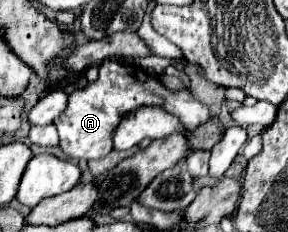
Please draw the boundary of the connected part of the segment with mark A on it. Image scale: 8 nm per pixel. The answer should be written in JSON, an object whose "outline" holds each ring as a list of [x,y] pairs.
{"outline":[[[107,59],[99,65],[97,81],[89,83],[83,89],[75,89],[69,95],[67,109],[55,121],[61,137],[59,147],[71,159],[101,159],[113,151],[113,133],[119,127],[121,119],[141,107],[159,107],[169,115],[175,115],[189,133],[211,119],[209,105],[201,103],[189,91],[171,91],[159,81],[159,77],[145,73],[135,65],[121,65],[119,61]]]}

